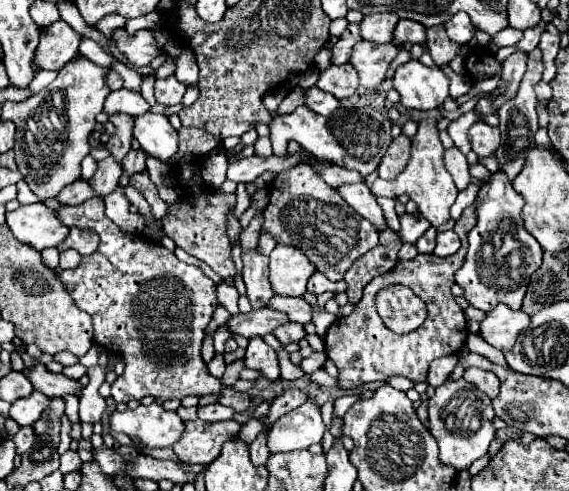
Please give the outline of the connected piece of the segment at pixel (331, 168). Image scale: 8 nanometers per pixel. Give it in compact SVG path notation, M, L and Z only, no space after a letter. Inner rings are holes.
M315 165L317 171L321 171L323 179L331 185L331 187L341 187L341 185L349 185L349 183L363 183L363 177L359 175L359 171L349 171L345 167L339 165Z

